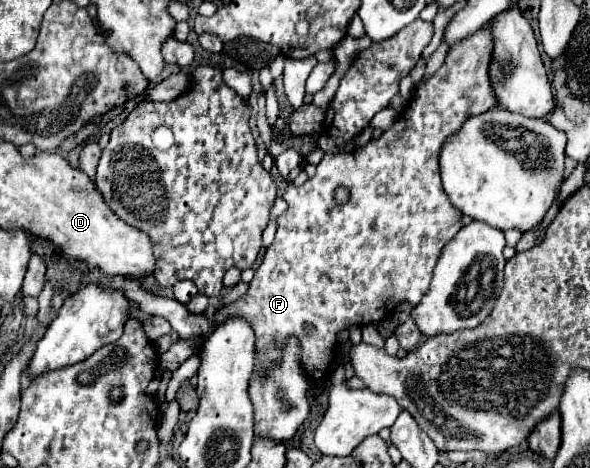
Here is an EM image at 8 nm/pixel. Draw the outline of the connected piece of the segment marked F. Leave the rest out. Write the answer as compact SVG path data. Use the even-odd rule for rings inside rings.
M484 25L474 37L456 43L448 51L444 65L434 77L418 85L414 99L404 109L404 115L398 117L388 131L352 153L326 153L316 167L316 175L310 177L302 187L288 183L282 195L288 203L288 209L278 217L276 239L266 249L264 259L250 281L248 293L220 309L216 315L216 323L224 321L228 315L242 315L248 319L256 333L256 371L260 375L280 359L280 345L284 339L288 335L296 335L302 347L302 365L308 373L310 385L314 385L328 373L338 331L346 329L346 325L378 323L402 301L414 305L420 303L428 291L444 245L462 227L460 211L450 205L442 189L438 153L444 139L458 131L468 117L480 115L496 105L496 97L488 81L490 53L492 33L490 25ZM336 187L346 187L350 191L348 203L336 205ZM304 323L314 327L310 335L304 333Z

